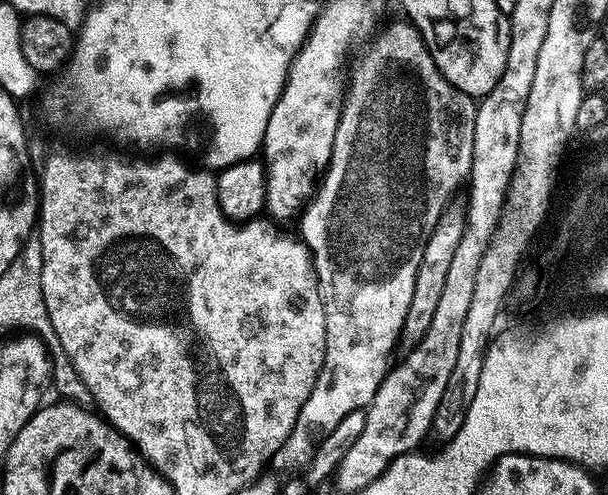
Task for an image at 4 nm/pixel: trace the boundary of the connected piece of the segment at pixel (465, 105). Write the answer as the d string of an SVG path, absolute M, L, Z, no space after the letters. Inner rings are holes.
M401 20L392 22L386 30L383 28L365 46L365 49L367 48L366 54L355 63L354 70L353 65L349 70L346 99L342 103L342 114L340 115L340 123L336 127L336 139L332 147L330 161L321 174L312 196L305 202L300 213L300 218L302 217L300 240L310 250L310 257L314 260L314 274L318 277L318 294L322 296L324 303L326 350L324 351L324 363L320 367L320 375L316 379L316 387L312 387L312 395L308 395L304 407L300 407L300 415L296 415L296 423L292 427L284 446L287 454L289 452L294 453L294 461L299 467L310 464L319 440L325 437L326 432L332 427L336 427L336 423L340 423L340 419L344 419L344 415L348 415L348 411L365 409L366 406L373 403L376 391L382 385L382 380L392 365L390 352L395 352L398 337L401 335L401 328L404 327L404 317L408 312L412 293L415 290L417 268L420 267L425 244L428 243L437 221L447 212L446 204L449 203L450 196L457 191L458 184L461 181L463 184L470 176L472 139L476 131L475 98L468 96L467 93L460 92L455 85L448 83L448 79L444 79L440 67L436 67L436 63L424 43L420 31L415 25L411 25L409 20Z

